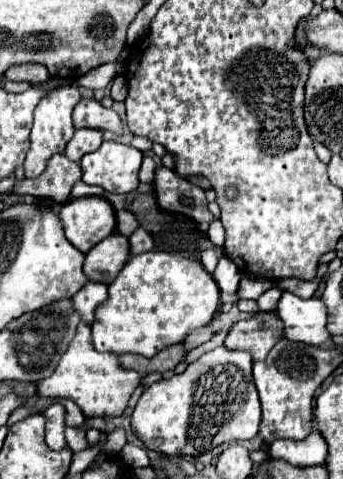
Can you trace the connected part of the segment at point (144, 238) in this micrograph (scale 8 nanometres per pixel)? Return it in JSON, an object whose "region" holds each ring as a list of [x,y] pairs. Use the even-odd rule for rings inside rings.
{"region":[[[137,228],[129,236],[129,242],[131,242],[131,256],[137,256],[137,254],[143,254],[143,252],[153,250],[153,238],[143,228]]]}

